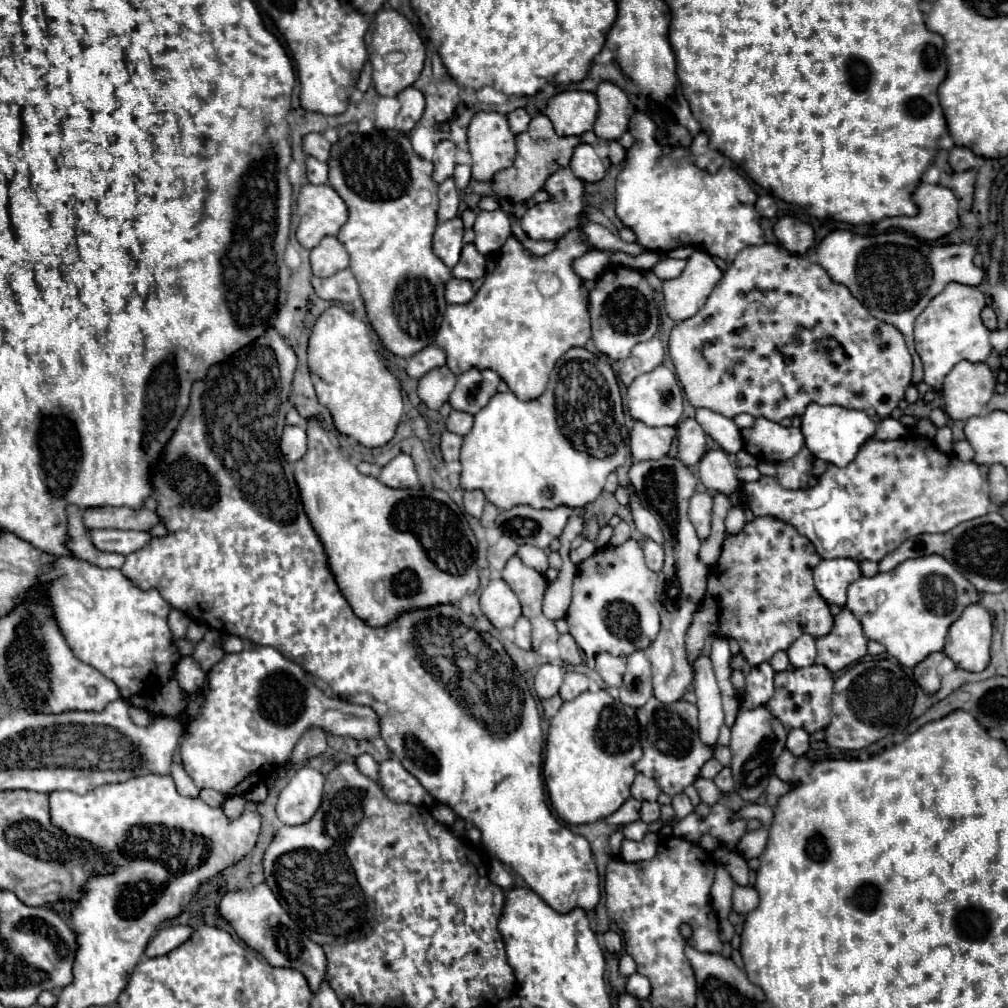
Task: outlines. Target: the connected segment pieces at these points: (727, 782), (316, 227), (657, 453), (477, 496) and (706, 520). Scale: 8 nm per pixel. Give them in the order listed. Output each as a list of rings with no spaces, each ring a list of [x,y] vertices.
[[[724,767],[722,772],[714,778],[714,783],[723,793],[732,793],[734,792],[734,782],[732,778],[732,772],[729,767]]]
[[[304,184],[298,194],[298,242],[312,250],[324,236],[336,236],[348,218],[344,200],[328,184]]]
[[[634,422],[634,428],[629,435],[631,456],[636,462],[660,460],[670,452],[674,436],[676,436],[674,426],[650,428],[642,422]]]
[[[466,490],[464,492],[464,508],[474,518],[480,518],[482,516],[484,504],[486,504],[486,498],[484,498],[484,494],[480,490]]]
[[[708,492],[694,494],[690,498],[688,518],[694,524],[694,528],[702,540],[710,534],[710,514],[712,514],[712,496]]]

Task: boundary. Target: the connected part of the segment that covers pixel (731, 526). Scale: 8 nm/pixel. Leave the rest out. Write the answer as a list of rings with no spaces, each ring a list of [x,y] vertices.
[[[732,506],[731,508],[725,521],[726,530],[729,533],[737,534],[742,530],[746,517],[744,509],[741,506]]]

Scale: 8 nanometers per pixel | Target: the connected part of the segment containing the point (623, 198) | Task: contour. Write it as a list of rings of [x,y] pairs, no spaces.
[[[636,112],[630,123],[628,131],[634,137],[634,146],[627,151],[625,165],[616,179],[615,212],[624,226],[630,226],[636,232],[638,244],[650,252],[668,252],[682,244],[694,244],[710,256],[722,258],[726,264],[730,264],[746,246],[764,244],[760,216],[754,208],[758,196],[734,168],[724,166],[716,174],[700,170],[688,160],[688,152],[684,148],[662,148],[656,142],[656,126],[646,114]]]

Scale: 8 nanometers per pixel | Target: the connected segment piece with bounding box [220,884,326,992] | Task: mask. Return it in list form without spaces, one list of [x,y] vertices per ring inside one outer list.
[[[260,884],[260,886],[238,890],[238,892],[228,892],[220,900],[220,914],[232,924],[236,934],[250,948],[254,948],[256,952],[260,952],[268,960],[270,966],[296,968],[306,976],[312,992],[320,990],[320,984],[326,978],[324,950],[316,942],[310,942],[300,932],[298,924],[286,914],[286,910],[280,906],[280,902],[276,900],[276,896],[268,884]]]

